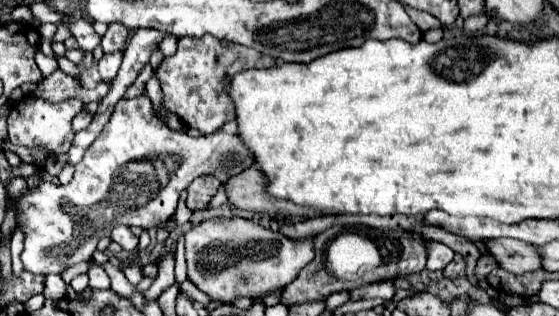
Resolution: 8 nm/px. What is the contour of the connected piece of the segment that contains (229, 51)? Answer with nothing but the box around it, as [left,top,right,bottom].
[156,34,262,134]

